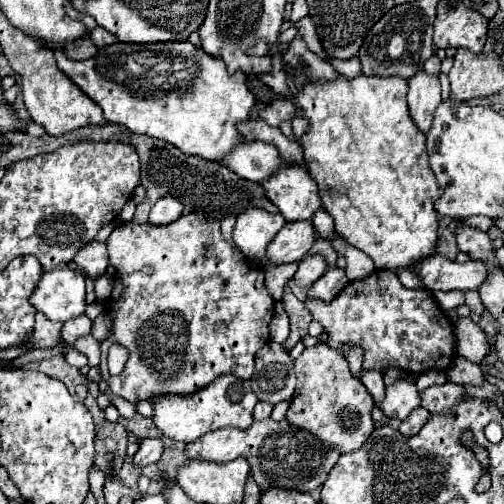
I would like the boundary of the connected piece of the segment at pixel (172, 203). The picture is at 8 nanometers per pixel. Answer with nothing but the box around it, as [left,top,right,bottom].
[149,196,183,224]

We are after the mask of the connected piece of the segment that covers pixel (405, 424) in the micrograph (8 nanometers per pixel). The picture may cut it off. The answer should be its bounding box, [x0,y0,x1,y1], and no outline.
[399,406,429,434]

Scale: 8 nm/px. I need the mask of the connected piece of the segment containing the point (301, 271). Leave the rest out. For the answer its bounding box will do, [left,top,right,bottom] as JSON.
[293,254,327,288]

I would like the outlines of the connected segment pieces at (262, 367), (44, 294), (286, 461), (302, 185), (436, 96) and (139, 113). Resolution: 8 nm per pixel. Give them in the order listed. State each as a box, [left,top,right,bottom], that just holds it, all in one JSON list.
[[251,342,295,404],[29,268,85,322],[185,418,339,492],[259,166,321,222],[407,70,441,134],[53,42,255,160]]

